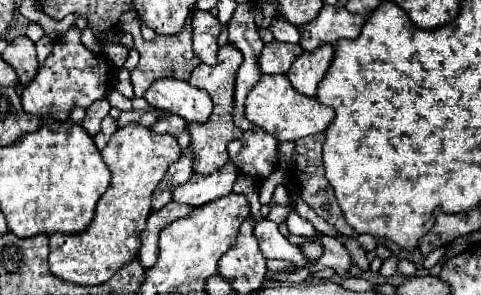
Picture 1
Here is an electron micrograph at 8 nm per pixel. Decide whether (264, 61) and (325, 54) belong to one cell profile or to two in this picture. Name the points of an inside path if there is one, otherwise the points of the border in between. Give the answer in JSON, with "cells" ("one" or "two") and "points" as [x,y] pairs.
{"cells":"two","points":[[287,75],[287,72],[291,69],[293,62],[299,56],[301,56],[301,54],[304,54],[304,51]]}

